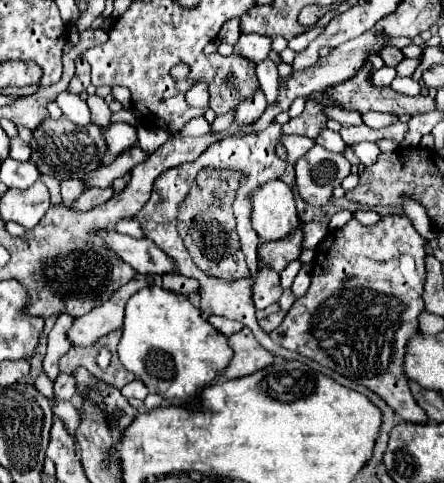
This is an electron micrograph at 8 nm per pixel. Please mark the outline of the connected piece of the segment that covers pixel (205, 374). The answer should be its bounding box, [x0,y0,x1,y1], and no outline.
[117,285,233,407]

